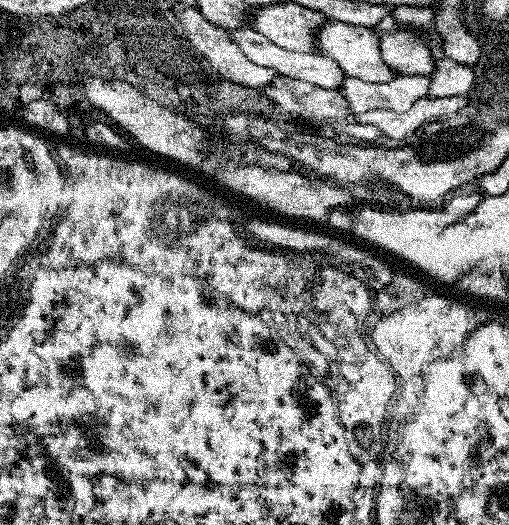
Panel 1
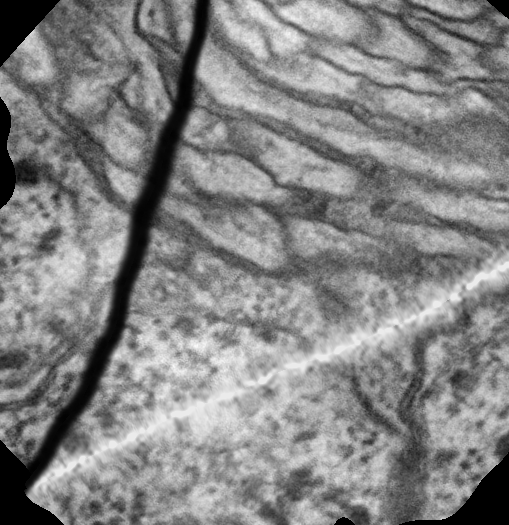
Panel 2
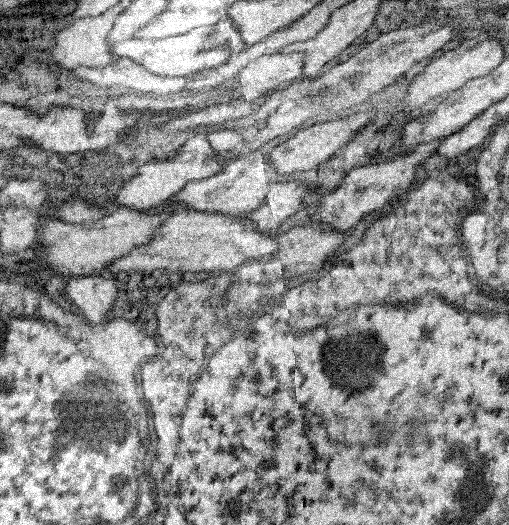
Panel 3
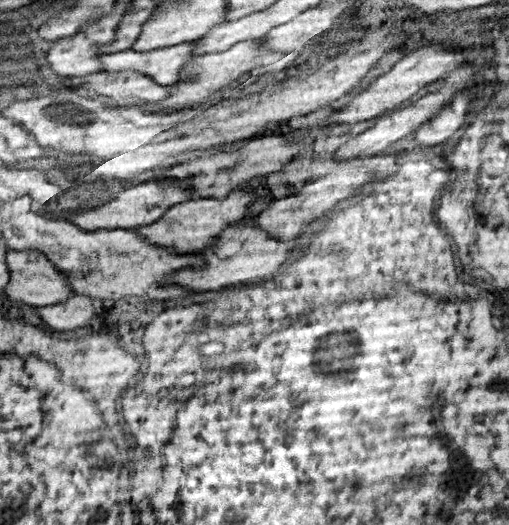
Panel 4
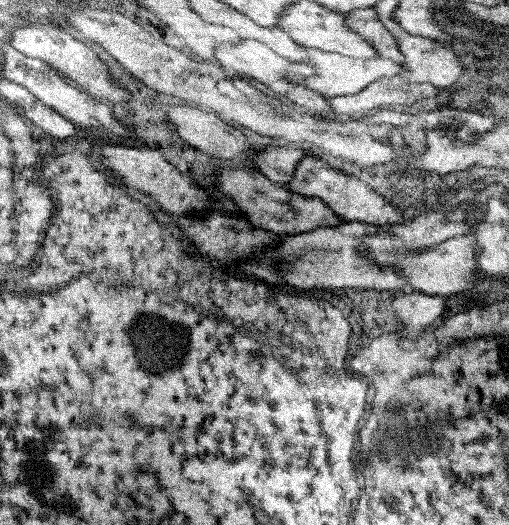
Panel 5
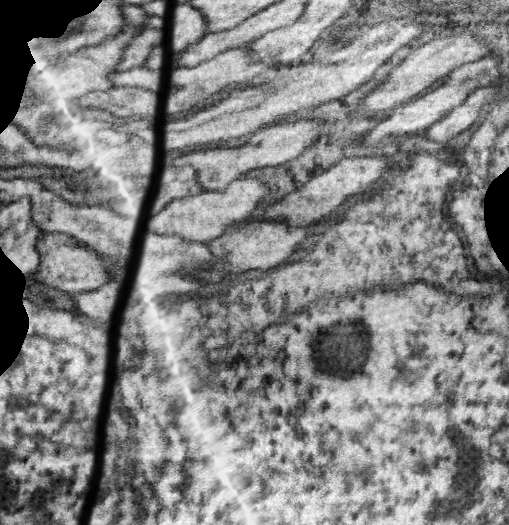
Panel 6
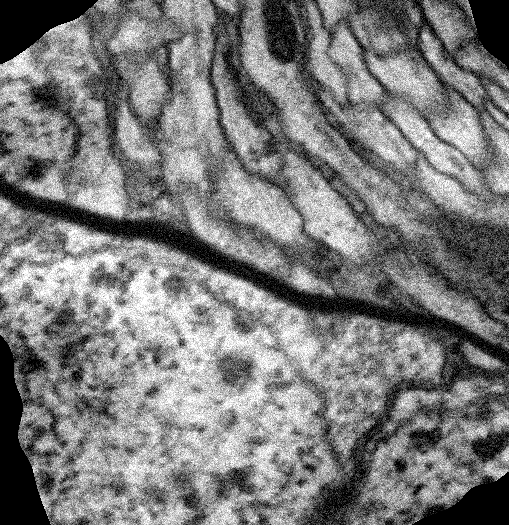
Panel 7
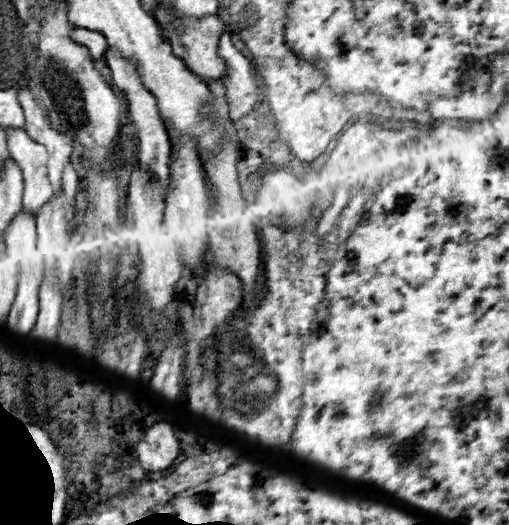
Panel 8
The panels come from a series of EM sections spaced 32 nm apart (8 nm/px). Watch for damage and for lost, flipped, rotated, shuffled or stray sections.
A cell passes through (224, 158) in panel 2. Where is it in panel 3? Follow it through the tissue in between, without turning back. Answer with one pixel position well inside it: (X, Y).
(239, 187)

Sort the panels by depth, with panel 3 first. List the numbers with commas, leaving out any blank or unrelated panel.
3, 5, 6, 4, 2, 7, 1, 8

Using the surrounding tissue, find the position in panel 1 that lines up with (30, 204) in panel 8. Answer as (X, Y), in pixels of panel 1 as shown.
(354, 87)

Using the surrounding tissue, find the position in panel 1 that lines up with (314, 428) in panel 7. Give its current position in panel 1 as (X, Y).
(82, 280)

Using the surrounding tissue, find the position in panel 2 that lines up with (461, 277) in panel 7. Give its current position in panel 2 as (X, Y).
(446, 173)

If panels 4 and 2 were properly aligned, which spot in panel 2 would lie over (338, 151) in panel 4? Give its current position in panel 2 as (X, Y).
(404, 226)

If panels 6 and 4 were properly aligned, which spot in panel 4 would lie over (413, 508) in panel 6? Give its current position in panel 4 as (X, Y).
(403, 514)

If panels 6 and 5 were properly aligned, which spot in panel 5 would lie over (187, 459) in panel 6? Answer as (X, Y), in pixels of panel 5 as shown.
(311, 467)

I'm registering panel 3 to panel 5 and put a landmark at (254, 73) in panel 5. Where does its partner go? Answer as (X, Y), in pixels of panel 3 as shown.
(257, 91)

